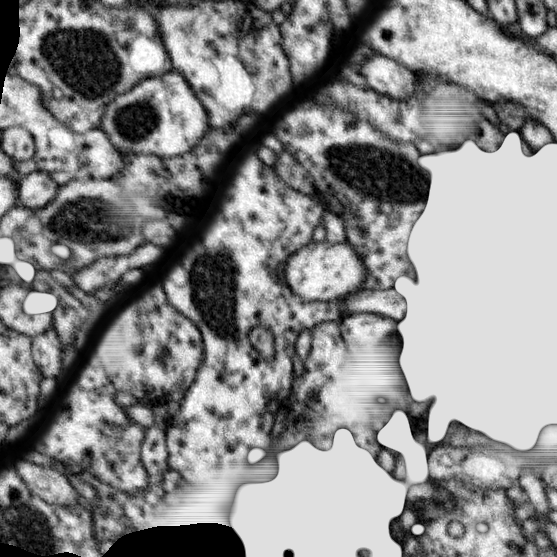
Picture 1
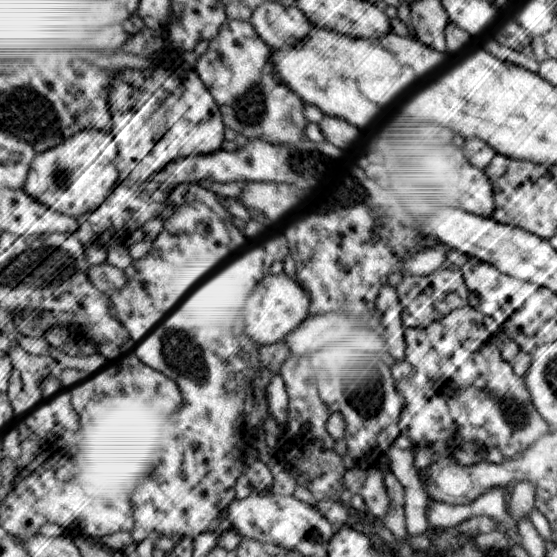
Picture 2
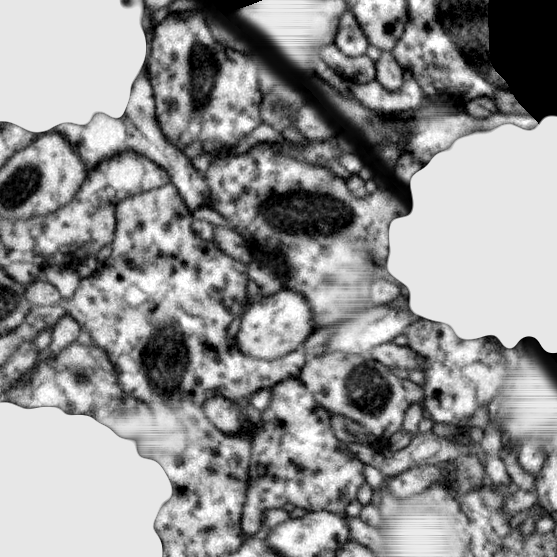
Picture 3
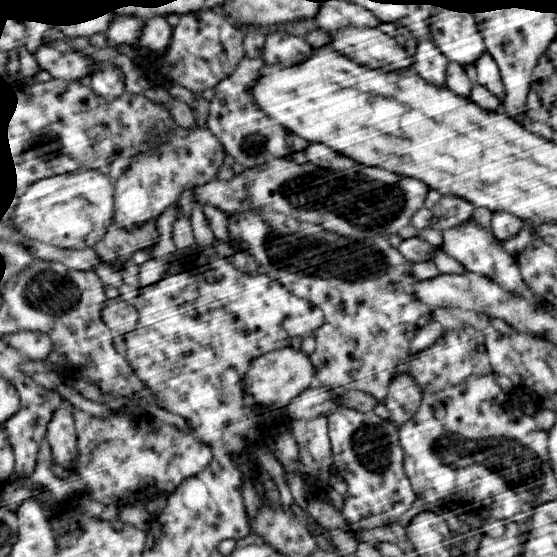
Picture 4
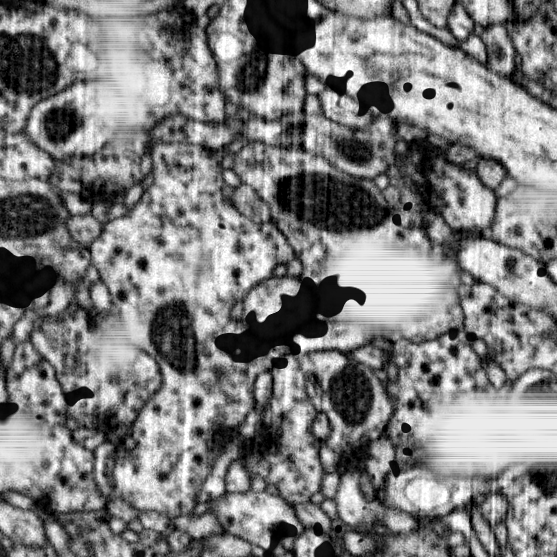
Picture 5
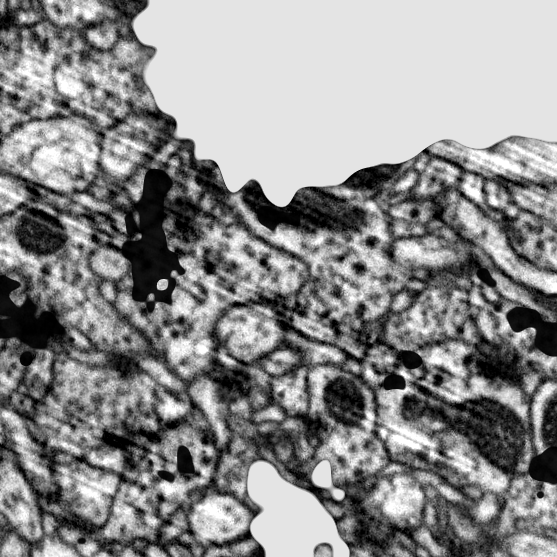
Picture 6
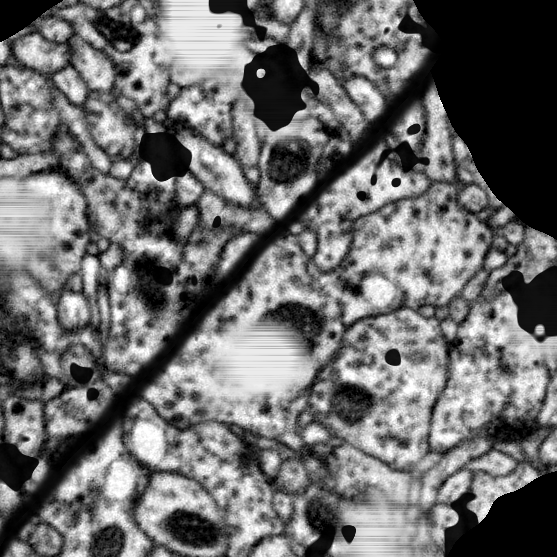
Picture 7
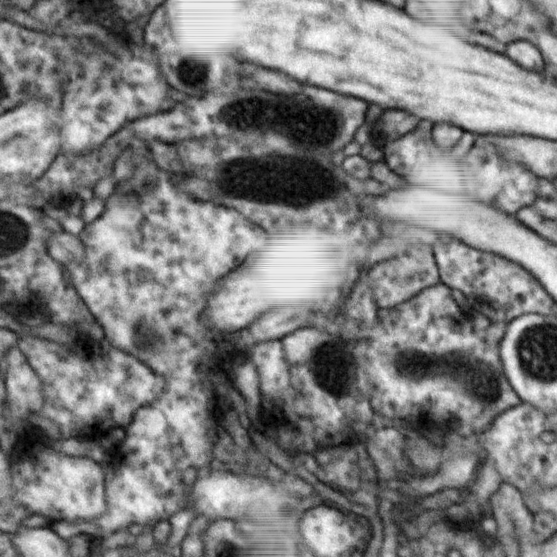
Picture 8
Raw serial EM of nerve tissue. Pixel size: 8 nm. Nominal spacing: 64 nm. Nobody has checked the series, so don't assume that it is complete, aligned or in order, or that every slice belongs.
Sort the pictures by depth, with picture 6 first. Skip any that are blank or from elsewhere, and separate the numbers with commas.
6, 4, 8, 2, 5, 1, 3, 7

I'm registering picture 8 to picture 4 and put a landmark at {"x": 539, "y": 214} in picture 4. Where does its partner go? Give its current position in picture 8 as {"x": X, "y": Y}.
{"x": 480, "y": 124}

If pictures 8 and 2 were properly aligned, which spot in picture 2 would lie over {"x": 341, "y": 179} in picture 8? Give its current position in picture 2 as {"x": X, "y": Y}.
{"x": 362, "y": 187}

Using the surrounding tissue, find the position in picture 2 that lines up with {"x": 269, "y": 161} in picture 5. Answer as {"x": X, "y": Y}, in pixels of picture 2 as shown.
{"x": 288, "y": 197}

